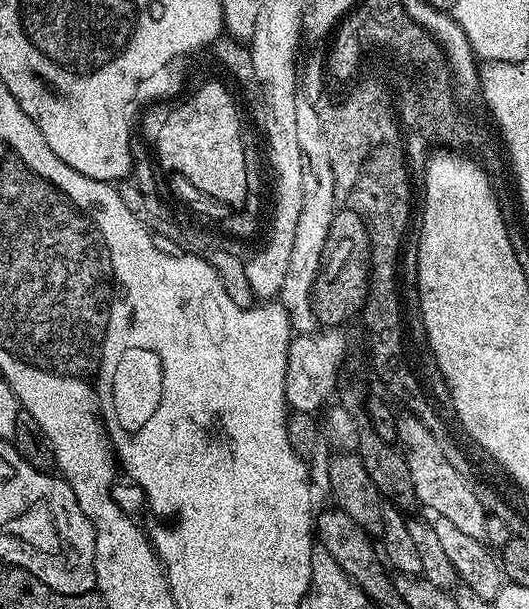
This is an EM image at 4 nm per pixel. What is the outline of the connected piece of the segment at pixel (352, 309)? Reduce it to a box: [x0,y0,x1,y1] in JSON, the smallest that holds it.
[313,207,369,327]

